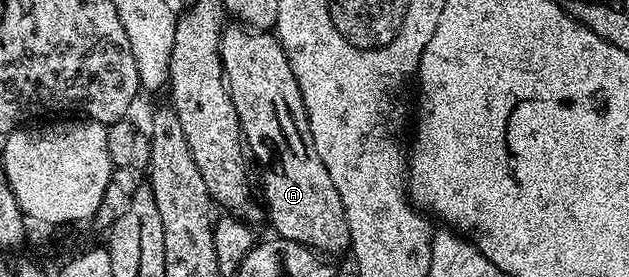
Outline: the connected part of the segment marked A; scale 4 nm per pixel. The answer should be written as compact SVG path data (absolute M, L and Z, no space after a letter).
M226 27L221 33L221 61L225 83L229 86L229 97L241 123L241 135L247 145L248 155L252 159L254 156L261 163L261 188L265 191L263 208L267 213L267 220L273 223L273 228L277 231L274 233L282 240L299 242L318 254L348 253L347 214L343 210L343 201L339 199L339 190L335 190L335 182L331 182L331 174L327 174L327 166L323 166L319 154L315 154L315 146L309 133L309 119L305 116L299 86L295 82L295 74L291 74L287 54L272 31L236 27Z

